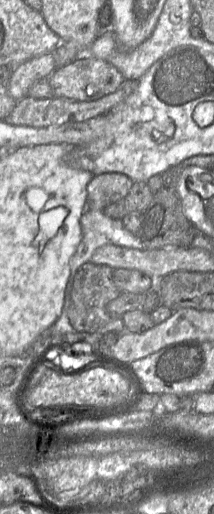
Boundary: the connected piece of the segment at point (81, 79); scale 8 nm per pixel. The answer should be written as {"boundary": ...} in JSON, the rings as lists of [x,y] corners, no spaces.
{"boundary":[[[78,59],[58,68],[50,77],[53,97],[94,101],[116,92],[126,81],[108,60]]]}

